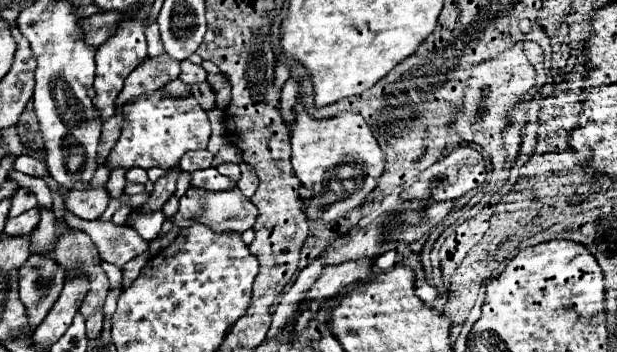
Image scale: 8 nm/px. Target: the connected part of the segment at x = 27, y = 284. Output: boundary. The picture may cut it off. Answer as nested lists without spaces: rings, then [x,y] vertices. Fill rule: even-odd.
[[[31,255],[25,261],[25,265],[19,269],[19,297],[23,305],[27,307],[27,329],[21,329],[19,333],[31,333],[31,329],[35,329],[43,321],[43,317],[49,313],[49,309],[57,301],[63,289],[63,283],[65,283],[65,273],[53,259],[45,255]]]

